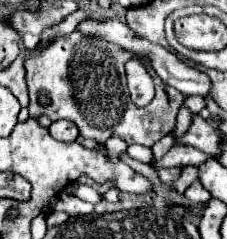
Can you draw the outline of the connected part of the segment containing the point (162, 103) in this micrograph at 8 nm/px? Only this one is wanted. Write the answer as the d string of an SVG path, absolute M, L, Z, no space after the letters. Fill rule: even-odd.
M80 31L70 35L56 35L48 47L42 51L36 51L24 59L26 69L26 83L30 89L30 117L38 119L40 115L50 117L52 121L58 119L70 119L80 129L80 135L84 139L94 139L96 143L104 145L110 137L120 137L126 143L140 143L146 147L152 147L156 141L160 141L164 135L168 135L176 125L176 115L184 103L184 95L180 91L170 87L170 93L164 83L156 83L156 97L148 107L136 107L130 99L130 93L126 89L126 73L124 63L132 59L134 55L130 51L124 51L122 47L116 47L112 43L100 43L100 39L88 39L86 35L80 35ZM46 89L52 105L40 107L38 103L38 91Z

